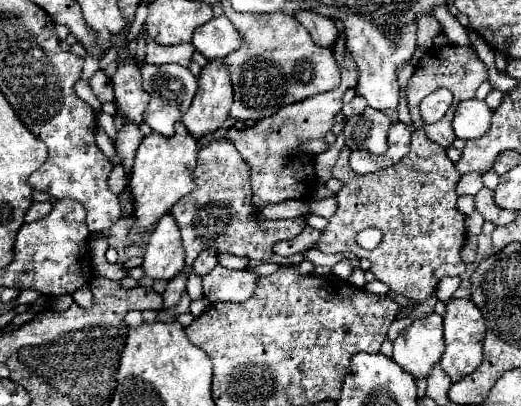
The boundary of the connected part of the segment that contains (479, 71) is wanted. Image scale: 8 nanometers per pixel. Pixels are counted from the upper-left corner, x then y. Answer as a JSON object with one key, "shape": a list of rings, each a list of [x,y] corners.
{"shape":[[[446,45],[446,47],[430,47],[428,53],[420,59],[420,63],[414,69],[414,75],[408,81],[406,93],[408,93],[408,105],[410,105],[410,117],[412,123],[416,127],[422,125],[420,119],[420,111],[418,105],[420,101],[430,95],[434,89],[438,87],[448,87],[454,93],[454,103],[452,107],[456,107],[460,101],[464,99],[472,99],[476,89],[480,87],[480,83],[484,83],[488,79],[488,69],[486,65],[478,59],[478,55],[470,49],[470,47],[456,47],[456,45]]]}

